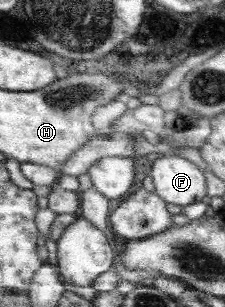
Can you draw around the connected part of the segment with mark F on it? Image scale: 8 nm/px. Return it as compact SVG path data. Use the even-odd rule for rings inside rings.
M164 152L164 156L156 160L153 164L151 178L155 186L155 191L170 204L178 206L188 206L202 202L207 195L207 177L204 171L200 170L196 163L186 159L185 154L171 154Z

